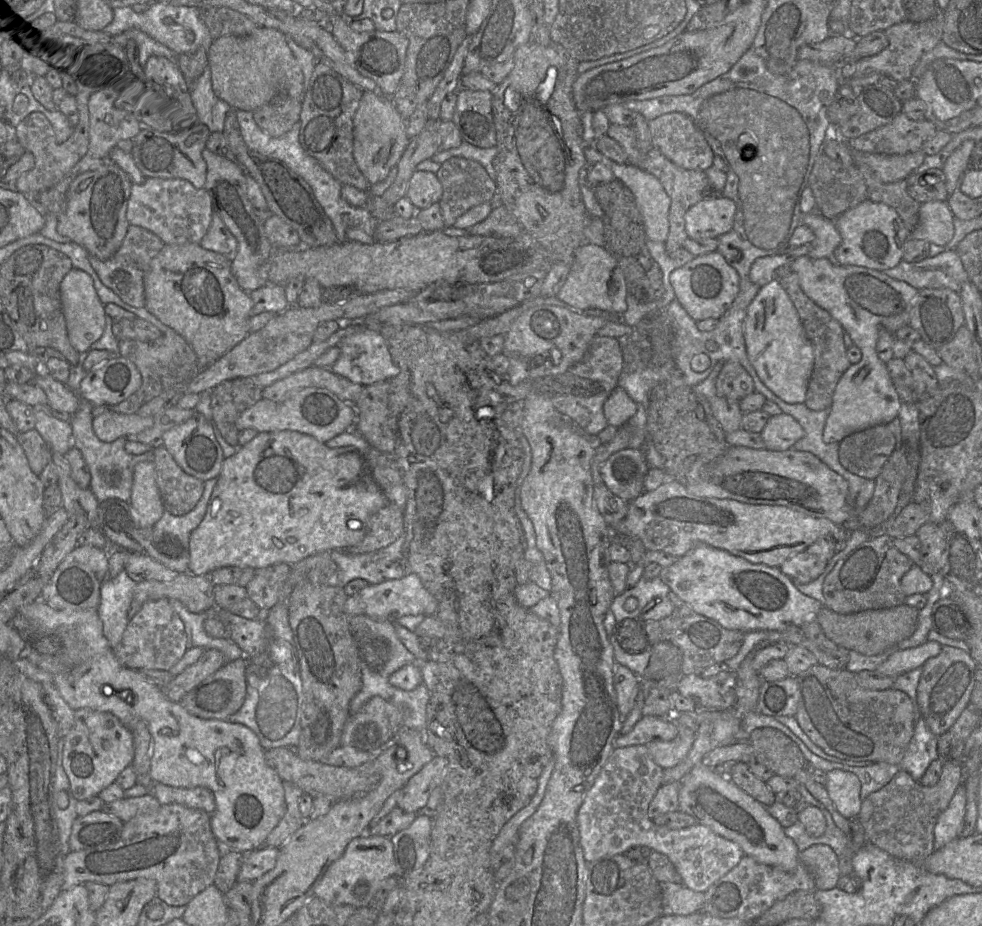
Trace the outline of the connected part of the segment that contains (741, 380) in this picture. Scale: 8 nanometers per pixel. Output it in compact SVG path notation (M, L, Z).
M726 361L716 379L716 395L740 401L755 392L751 376L736 361Z

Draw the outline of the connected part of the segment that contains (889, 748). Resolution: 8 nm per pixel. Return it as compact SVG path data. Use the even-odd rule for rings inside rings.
M816 664L796 676L799 688L795 718L804 733L825 753L843 761L885 762L899 766L913 737L914 707L909 696L900 690L868 690L860 687L855 673L845 669L830 669Z

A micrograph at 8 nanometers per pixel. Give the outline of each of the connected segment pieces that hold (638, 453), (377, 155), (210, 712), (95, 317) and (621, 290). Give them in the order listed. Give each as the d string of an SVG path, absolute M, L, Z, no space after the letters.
M625 448L604 462L601 476L613 494L630 502L644 492L644 480L649 468L642 449Z
M363 91L353 120L353 156L359 170L371 185L387 177L390 169L398 163L409 140L406 120L398 112L392 97L378 92Z
M242 657L226 663L214 674L208 676L180 701L192 715L203 719L227 720L243 705L247 693L246 669L251 659Z
M72 268L64 277L60 284L60 296L69 341L75 350L84 353L103 335L107 317L105 305L97 296L92 278L79 269Z
M585 242L576 251L570 273L557 297L576 311L598 310L622 316L627 308L627 287L619 262L605 246Z

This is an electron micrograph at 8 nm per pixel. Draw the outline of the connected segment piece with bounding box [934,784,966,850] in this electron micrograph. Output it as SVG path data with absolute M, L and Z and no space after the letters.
M960 785L949 806L939 816L934 827L934 850L939 850L960 837L964 825L966 790Z

